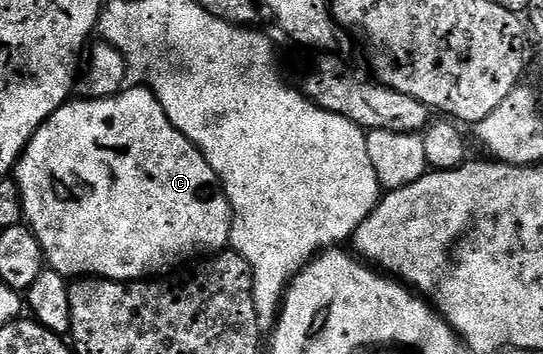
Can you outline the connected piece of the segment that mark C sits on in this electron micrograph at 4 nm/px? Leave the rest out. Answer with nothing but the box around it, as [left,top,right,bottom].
[16,87,232,281]

